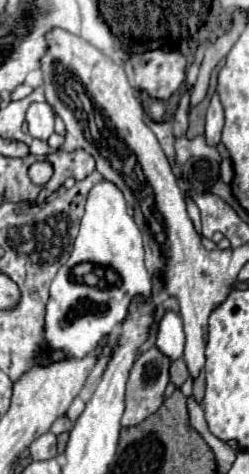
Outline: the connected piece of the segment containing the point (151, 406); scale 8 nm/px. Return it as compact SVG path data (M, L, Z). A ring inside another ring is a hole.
M149 348L135 360L127 380L125 416L129 416L129 426L143 422L163 404L167 384L169 360L157 348Z

